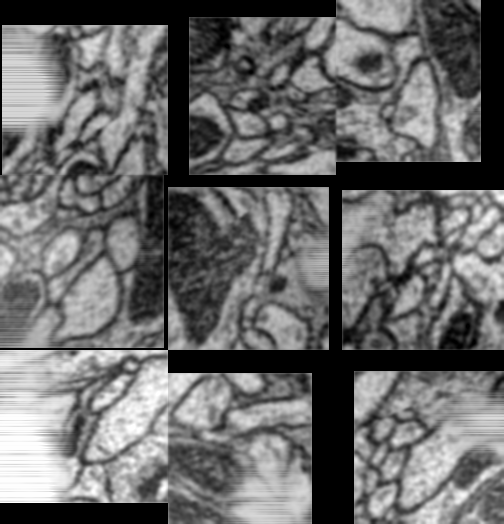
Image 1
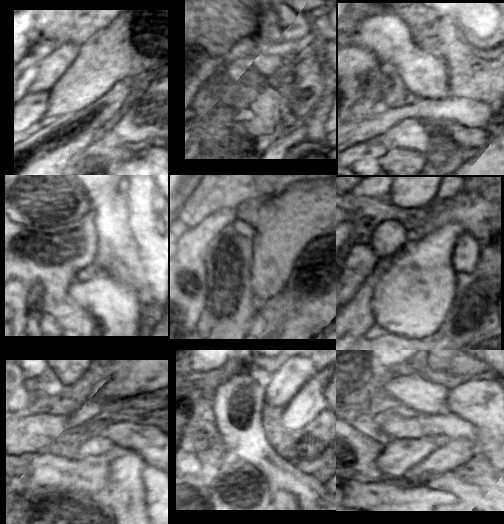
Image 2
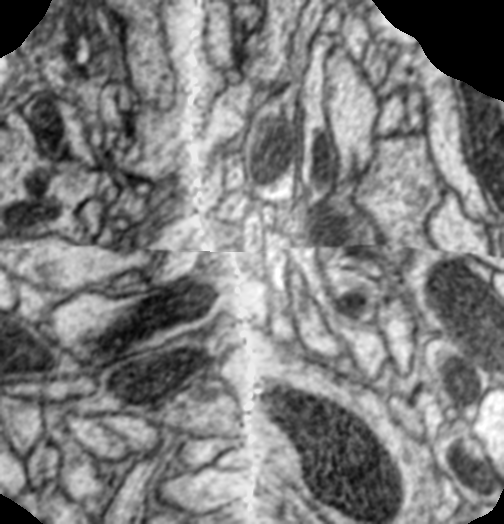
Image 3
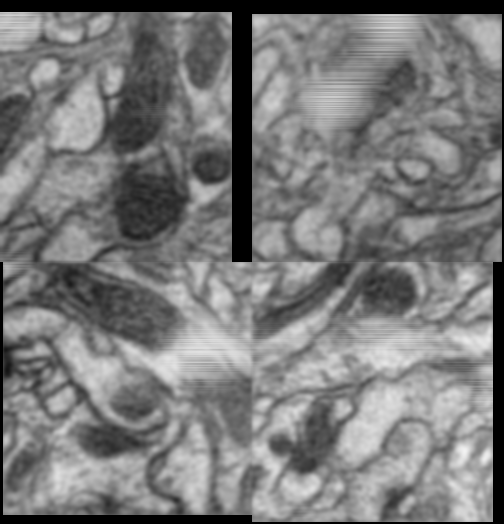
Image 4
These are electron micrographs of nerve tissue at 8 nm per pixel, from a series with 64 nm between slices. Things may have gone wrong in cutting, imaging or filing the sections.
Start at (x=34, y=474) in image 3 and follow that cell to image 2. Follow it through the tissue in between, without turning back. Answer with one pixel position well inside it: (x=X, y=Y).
(x=146, y=439)

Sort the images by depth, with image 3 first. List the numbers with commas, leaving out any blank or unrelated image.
3, 1, 4, 2

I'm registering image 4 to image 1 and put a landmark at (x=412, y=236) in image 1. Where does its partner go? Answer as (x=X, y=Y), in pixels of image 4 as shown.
(x=451, y=412)

